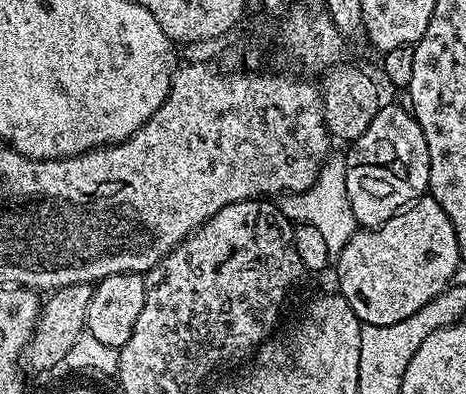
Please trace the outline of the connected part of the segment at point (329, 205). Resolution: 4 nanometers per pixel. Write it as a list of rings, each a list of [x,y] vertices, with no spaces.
[[[337,153],[330,154],[324,163],[320,164],[317,179],[305,191],[285,193],[276,200],[277,208],[294,224],[306,223],[315,225],[327,244],[327,253],[336,257],[347,245],[347,241],[359,230],[355,221],[355,213],[351,213],[351,201],[347,201],[347,173],[344,158]]]

